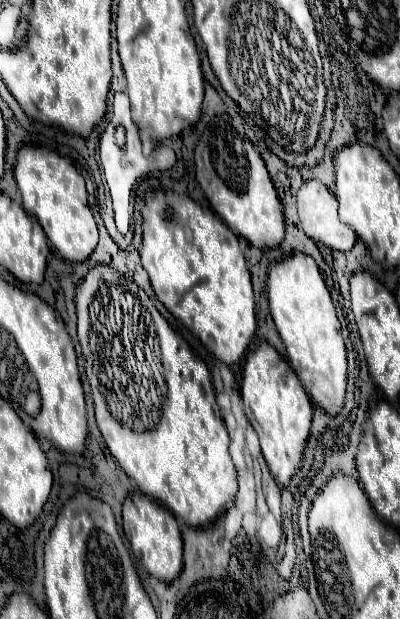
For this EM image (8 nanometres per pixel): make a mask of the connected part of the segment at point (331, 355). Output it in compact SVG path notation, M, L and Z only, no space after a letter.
M300 254L270 264L268 302L274 324L286 346L286 358L302 380L308 396L328 414L336 414L346 394L346 348L330 290L314 260Z

